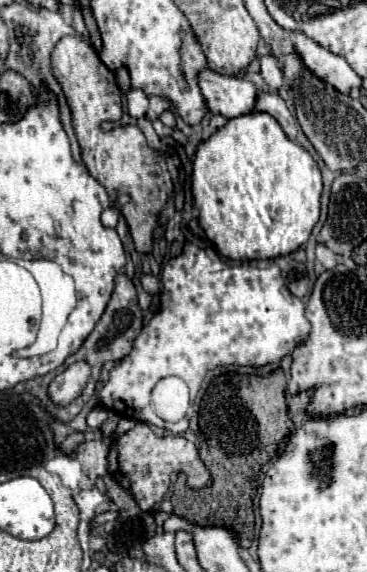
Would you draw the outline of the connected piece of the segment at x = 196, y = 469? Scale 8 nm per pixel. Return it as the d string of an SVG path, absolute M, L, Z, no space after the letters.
M136 422L136 426L130 432L118 436L112 442L110 454L108 454L108 470L110 470L112 478L120 486L124 486L134 496L138 506L146 512L156 502L160 502L164 498L164 494L168 492L172 472L184 472L184 474L196 476L196 478L202 476L204 484L210 486L210 470L200 460L200 452L194 446L194 442L186 440L184 436L172 436L172 434L154 436L150 426L144 422Z

